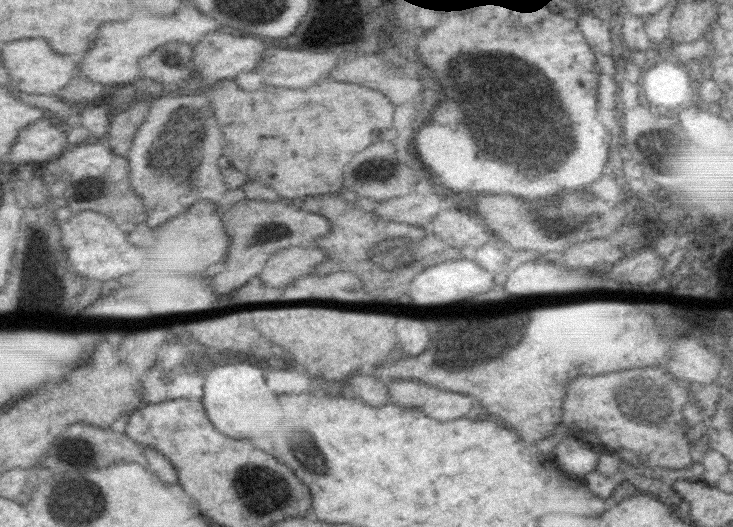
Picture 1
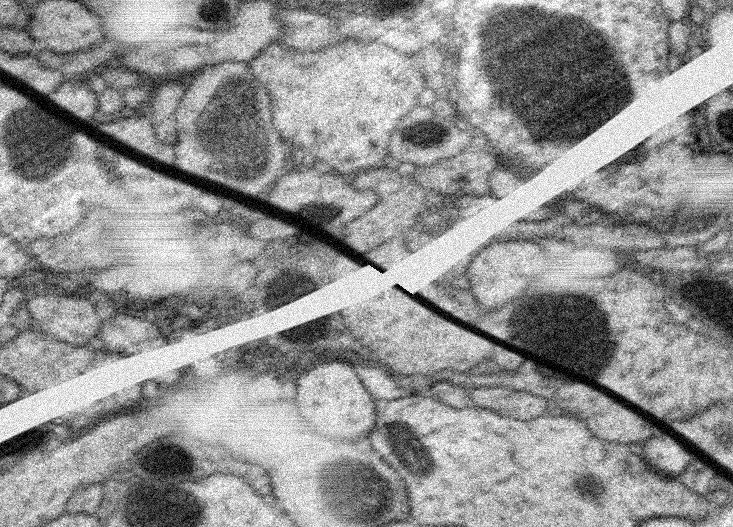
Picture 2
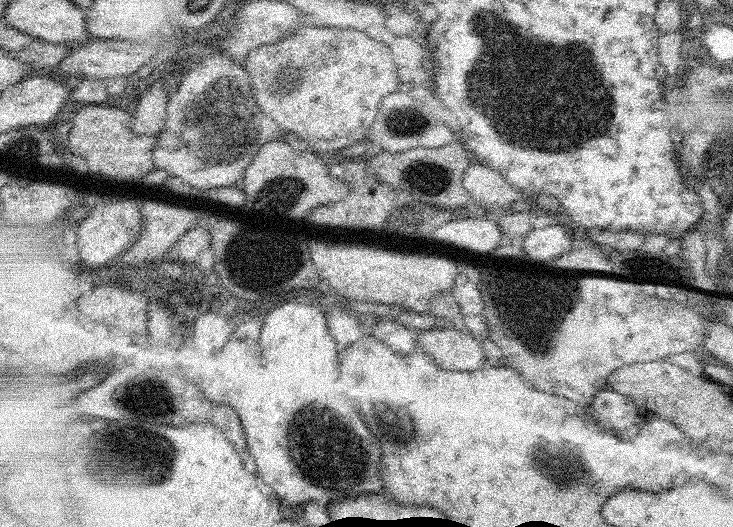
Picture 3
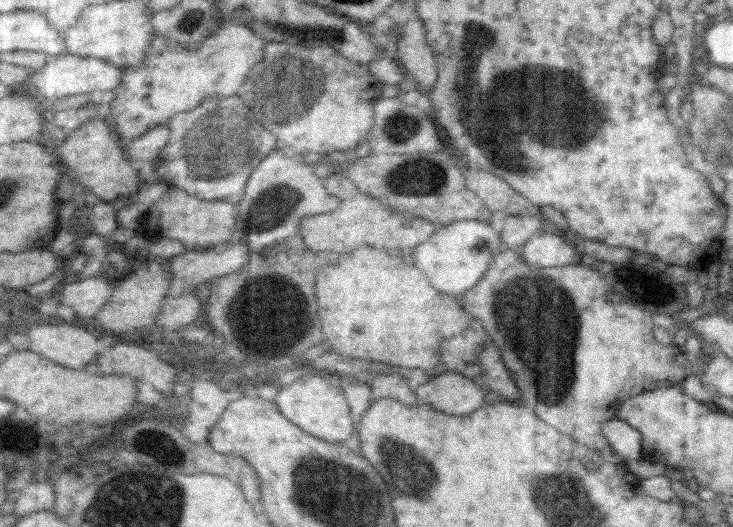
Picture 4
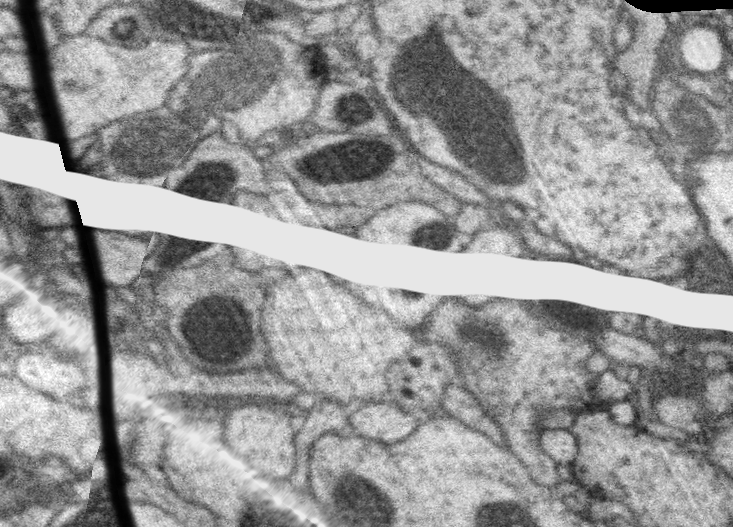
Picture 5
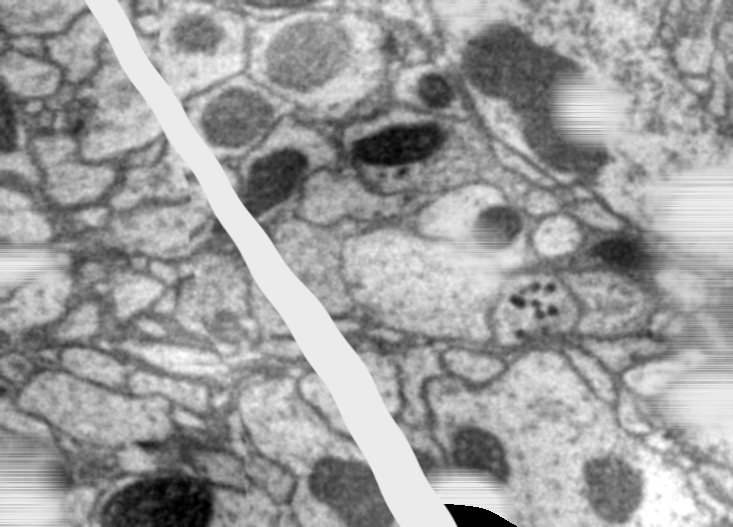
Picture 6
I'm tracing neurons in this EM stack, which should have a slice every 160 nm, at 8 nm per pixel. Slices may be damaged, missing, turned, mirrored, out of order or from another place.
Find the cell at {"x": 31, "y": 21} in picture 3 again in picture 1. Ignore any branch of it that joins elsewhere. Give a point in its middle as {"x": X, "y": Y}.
{"x": 34, "y": 68}

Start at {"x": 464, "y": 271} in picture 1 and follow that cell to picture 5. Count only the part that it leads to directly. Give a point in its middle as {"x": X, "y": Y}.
{"x": 416, "y": 238}

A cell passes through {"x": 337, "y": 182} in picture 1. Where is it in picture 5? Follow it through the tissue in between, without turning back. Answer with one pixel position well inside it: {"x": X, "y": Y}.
{"x": 258, "y": 78}

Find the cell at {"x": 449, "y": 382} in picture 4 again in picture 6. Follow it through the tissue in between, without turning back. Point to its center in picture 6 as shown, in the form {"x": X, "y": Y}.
{"x": 476, "y": 368}

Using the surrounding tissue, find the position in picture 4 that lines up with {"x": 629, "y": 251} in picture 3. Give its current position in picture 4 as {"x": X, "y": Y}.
{"x": 639, "y": 258}

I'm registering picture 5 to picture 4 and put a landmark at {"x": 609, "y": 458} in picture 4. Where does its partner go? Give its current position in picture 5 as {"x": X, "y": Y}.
{"x": 552, "y": 482}

